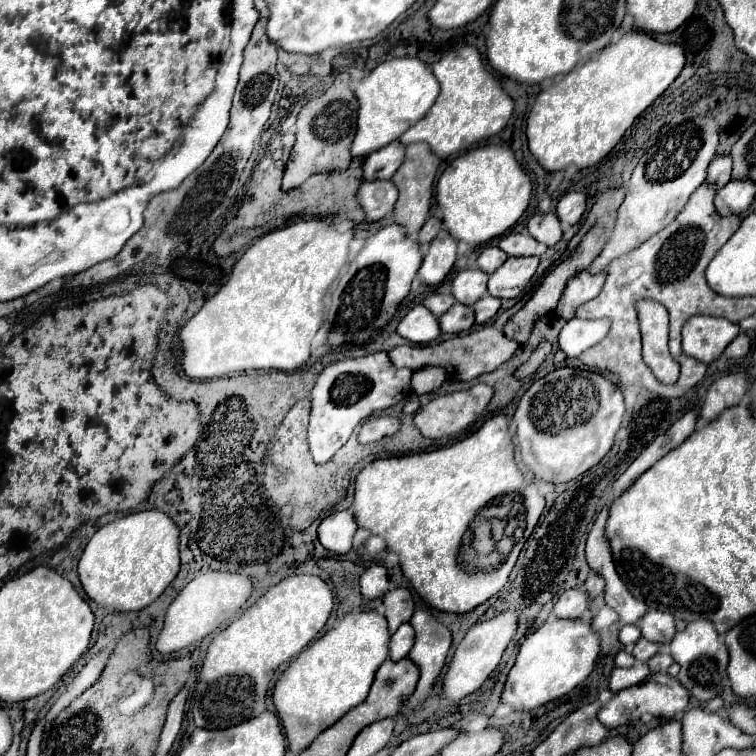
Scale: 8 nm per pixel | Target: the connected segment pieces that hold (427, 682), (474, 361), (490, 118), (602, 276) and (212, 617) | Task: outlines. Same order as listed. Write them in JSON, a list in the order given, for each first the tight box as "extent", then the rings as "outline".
[{"extent":[403,607,451,713],"outline":[[[417,607],[411,617],[411,625],[415,627],[415,645],[409,653],[409,659],[419,665],[421,677],[415,693],[403,707],[403,713],[417,709],[431,693],[433,683],[439,677],[451,647],[451,631],[443,623],[439,623],[429,609]]]},{"extent":[389,309,517,381],"outline":[[[513,309],[501,313],[491,325],[485,325],[481,329],[475,329],[471,333],[463,333],[457,335],[453,339],[441,341],[437,345],[403,345],[403,347],[395,347],[393,351],[389,351],[389,359],[395,367],[407,367],[411,371],[417,371],[421,367],[437,366],[443,367],[447,371],[447,377],[455,379],[455,381],[471,381],[483,373],[491,373],[493,369],[497,369],[501,363],[505,363],[517,349],[517,343],[507,339],[503,335],[503,325],[507,323],[507,319],[511,317]]]},{"extent":[399,45,513,159],"outline":[[[465,45],[449,51],[433,63],[433,73],[441,83],[441,93],[431,111],[401,135],[399,141],[403,145],[425,141],[439,159],[447,159],[449,155],[461,153],[471,145],[497,135],[511,119],[513,99],[503,91],[499,79],[487,71],[475,47]]]},{"extent":[557,271,607,321],"outline":[[[581,271],[573,275],[559,299],[557,305],[557,315],[563,317],[565,321],[575,317],[575,307],[583,305],[583,301],[591,301],[597,297],[605,285],[607,271],[601,273],[591,273],[591,271]]]},{"extent":[157,571,253,653],"outline":[[[209,571],[197,575],[169,605],[165,615],[163,631],[157,637],[157,651],[159,653],[173,653],[183,647],[189,647],[195,641],[201,641],[215,629],[219,629],[227,619],[231,619],[249,599],[253,593],[253,581],[241,573],[219,573]]]}]

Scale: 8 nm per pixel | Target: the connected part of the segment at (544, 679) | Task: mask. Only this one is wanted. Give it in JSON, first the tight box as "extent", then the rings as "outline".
{"extent":[501,617,599,711],"outline":[[[549,617],[543,627],[539,627],[523,641],[515,665],[507,675],[501,701],[511,705],[515,711],[531,711],[553,699],[559,699],[589,677],[597,655],[599,637],[591,623],[581,619]]]}

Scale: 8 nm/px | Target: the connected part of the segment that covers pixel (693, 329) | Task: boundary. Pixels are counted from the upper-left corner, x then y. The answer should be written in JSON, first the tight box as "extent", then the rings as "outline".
{"extent":[683,315,739,363],"outline":[[[693,315],[683,327],[683,353],[703,363],[715,361],[739,335],[739,325],[723,317]]]}

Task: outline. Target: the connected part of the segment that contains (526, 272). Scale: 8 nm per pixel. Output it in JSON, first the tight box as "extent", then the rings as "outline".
{"extent":[489,257,539,299],"outline":[[[509,257],[493,275],[489,275],[489,295],[497,299],[505,299],[509,291],[515,291],[519,295],[533,277],[537,265],[539,257]]]}

